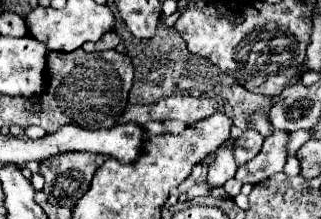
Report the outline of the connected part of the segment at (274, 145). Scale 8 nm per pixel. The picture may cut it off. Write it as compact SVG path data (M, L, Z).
M274 131L274 135L264 139L260 155L256 155L256 159L240 165L234 179L238 179L240 183L256 185L256 183L268 179L270 175L280 173L286 163L286 141L288 141L286 131Z

